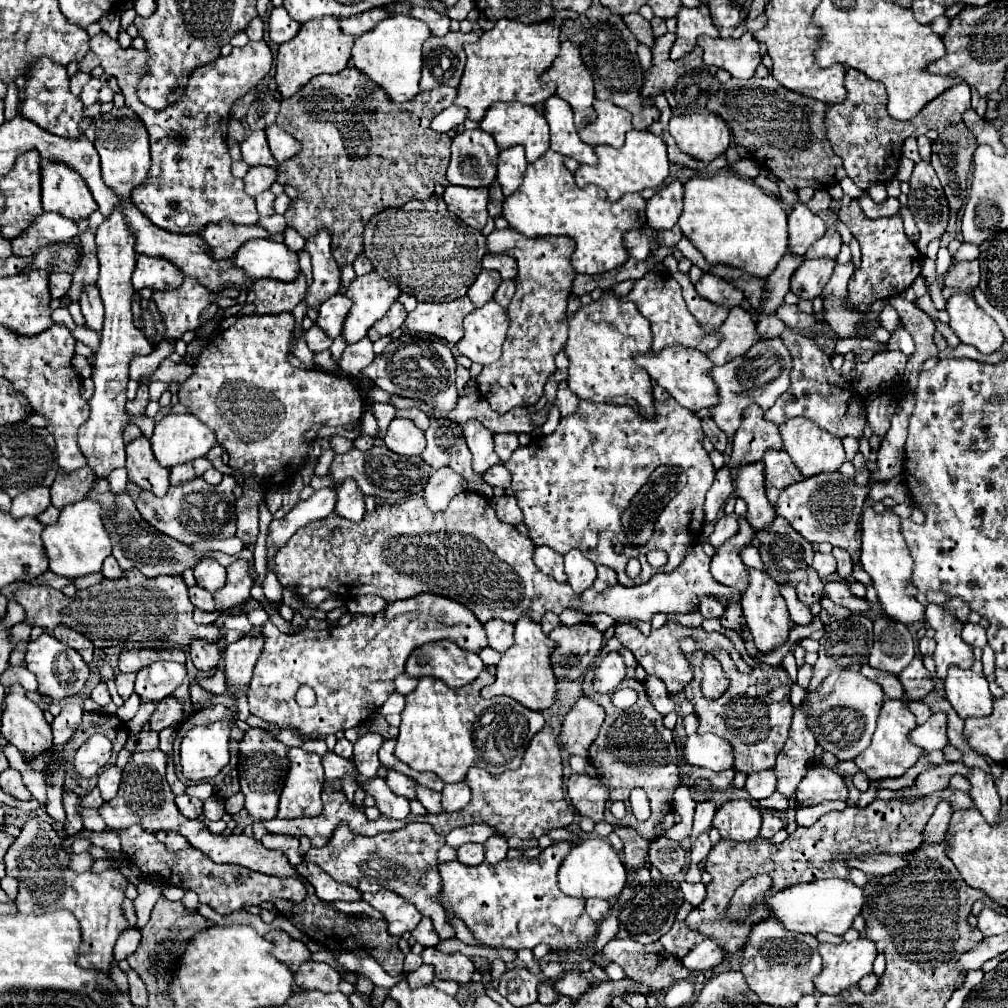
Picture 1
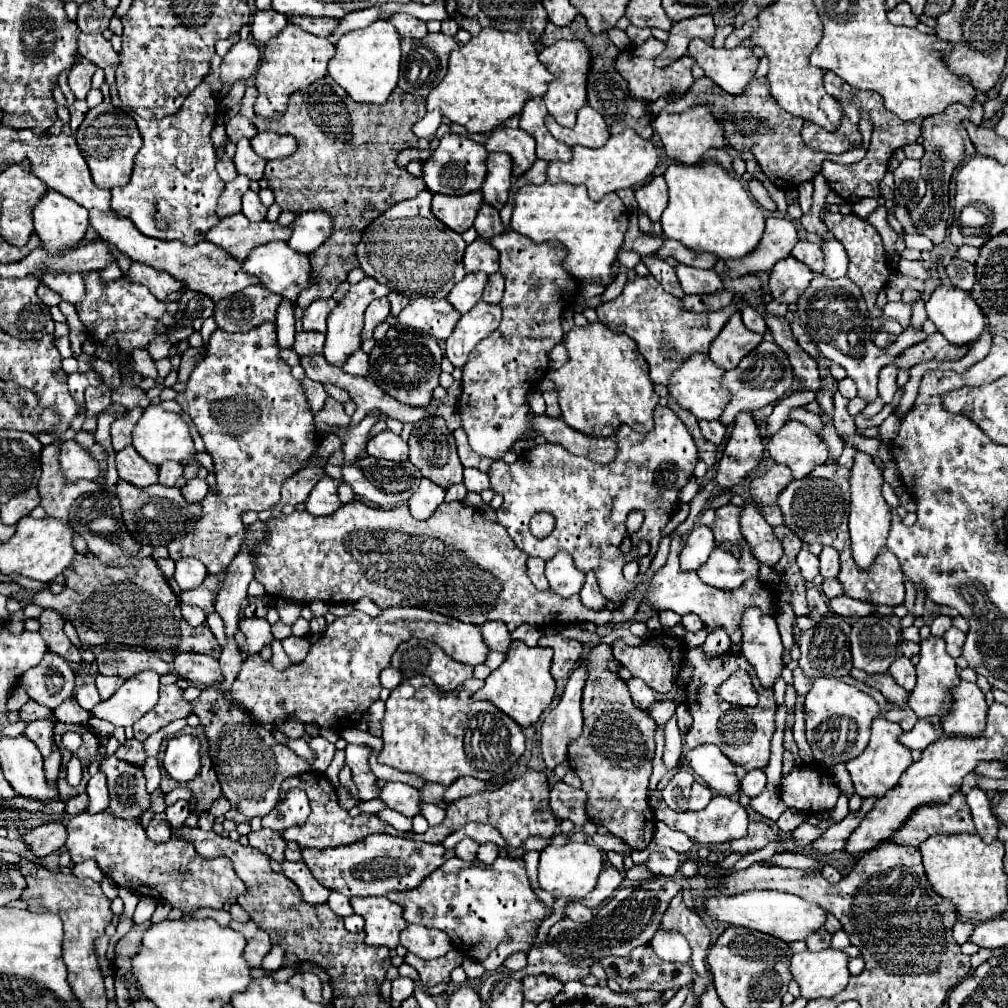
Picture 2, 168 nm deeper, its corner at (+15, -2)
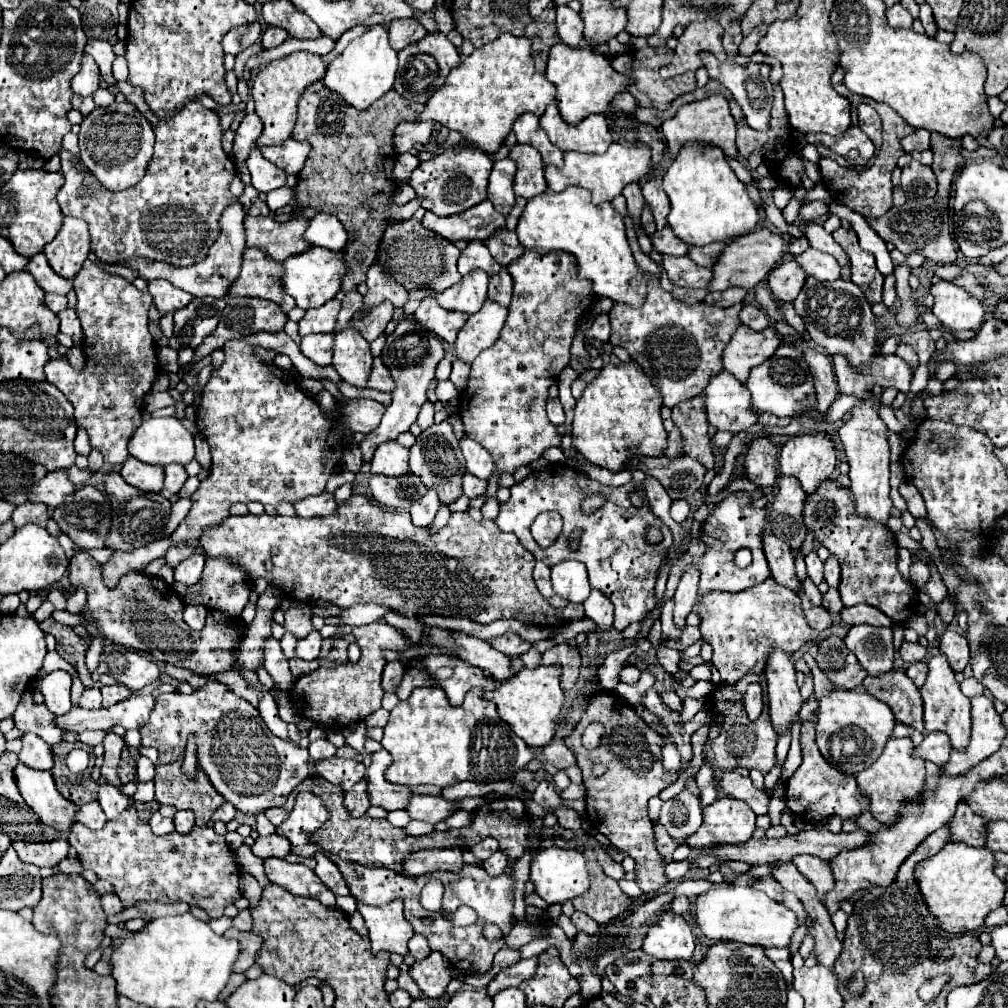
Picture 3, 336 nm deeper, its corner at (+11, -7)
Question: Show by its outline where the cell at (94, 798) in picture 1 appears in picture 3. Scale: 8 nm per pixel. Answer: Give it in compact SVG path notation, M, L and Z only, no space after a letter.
M88 802L78 810L78 822L88 826L90 830L100 830L106 824L106 816L98 802Z

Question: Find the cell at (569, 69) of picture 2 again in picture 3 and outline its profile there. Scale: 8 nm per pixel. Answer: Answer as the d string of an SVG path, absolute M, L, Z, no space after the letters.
M562 42L550 50L546 78L556 86L556 104L568 124L578 124L584 120L584 116L590 114L604 114L614 96L632 84L630 78L618 74L612 68L610 60L604 54L596 52L594 48L570 48Z

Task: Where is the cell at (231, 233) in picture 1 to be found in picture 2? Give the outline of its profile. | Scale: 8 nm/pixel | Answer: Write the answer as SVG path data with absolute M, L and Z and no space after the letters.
M242 213L224 217L216 227L206 233L206 241L222 247L228 255L242 261L248 257L250 247L258 247L270 241L288 241L292 227L280 227L278 223L252 223Z

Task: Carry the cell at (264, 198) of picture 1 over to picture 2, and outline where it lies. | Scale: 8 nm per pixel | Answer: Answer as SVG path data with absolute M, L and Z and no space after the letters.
M248 191L248 193L242 197L242 213L244 213L250 221L254 221L254 223L258 223L258 221L262 221L262 219L266 217L266 207L260 203L258 193Z

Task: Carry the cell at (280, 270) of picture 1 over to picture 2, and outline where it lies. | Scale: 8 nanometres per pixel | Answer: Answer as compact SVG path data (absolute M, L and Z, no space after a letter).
M272 241L258 245L250 251L250 255L242 261L242 269L254 277L260 279L260 283L270 289L272 293L278 293L286 299L296 301L298 293L308 285L310 281L310 261L306 255L300 255L288 247L286 241Z

